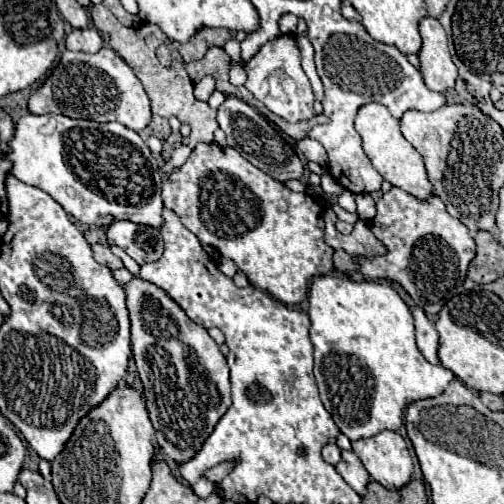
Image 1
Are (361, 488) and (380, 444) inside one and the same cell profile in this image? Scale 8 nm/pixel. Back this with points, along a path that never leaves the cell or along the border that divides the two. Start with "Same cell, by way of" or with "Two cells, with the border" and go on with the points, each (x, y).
Two cells, with the border (352, 450), (361, 459), (361, 463), (363, 463), (367, 473), (370, 475), (370, 480)

